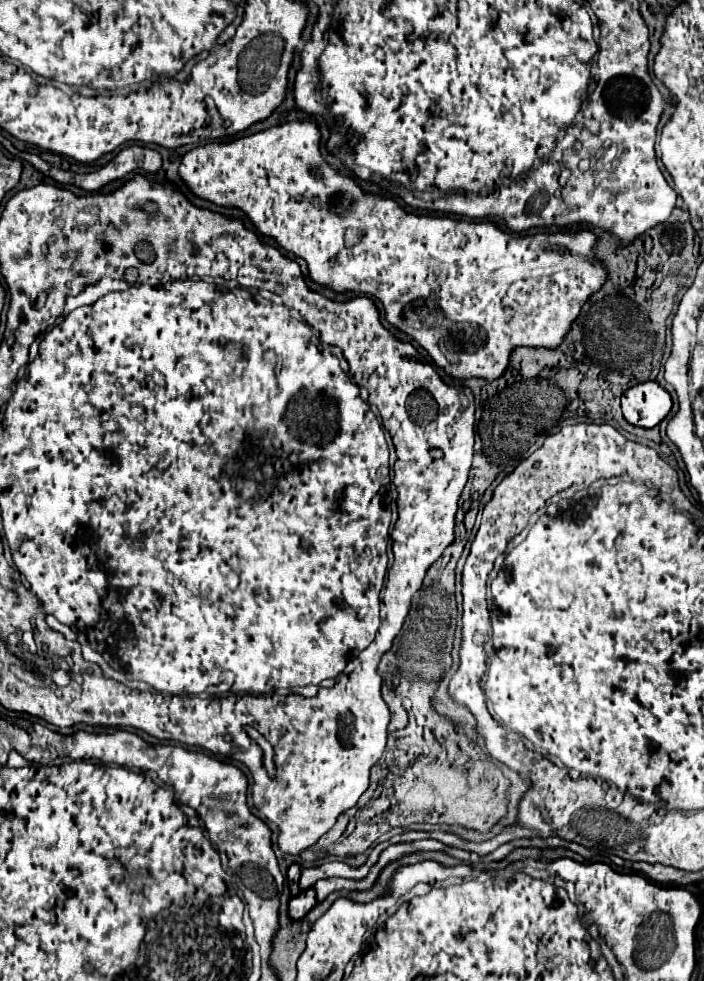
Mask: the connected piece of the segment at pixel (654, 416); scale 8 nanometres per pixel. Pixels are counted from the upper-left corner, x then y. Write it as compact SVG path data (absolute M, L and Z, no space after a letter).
M644 381L622 395L622 411L628 423L636 427L656 427L672 409L672 399L658 381Z

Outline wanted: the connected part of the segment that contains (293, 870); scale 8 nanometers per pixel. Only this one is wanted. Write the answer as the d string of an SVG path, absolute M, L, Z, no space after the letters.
M292 863L290 865L290 869L288 869L288 881L290 881L292 895L296 895L300 891L300 887L298 887L298 881L300 881L300 865L298 863Z

